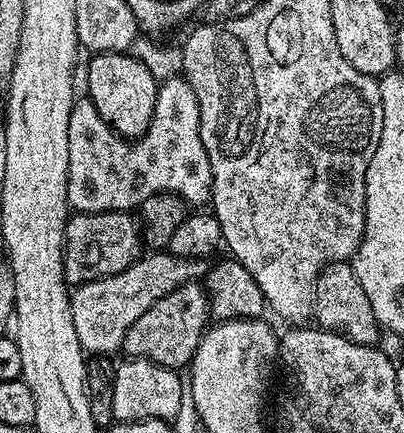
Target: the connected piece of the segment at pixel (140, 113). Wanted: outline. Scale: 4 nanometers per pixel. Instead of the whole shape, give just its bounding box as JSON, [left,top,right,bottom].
[87,52,159,140]

